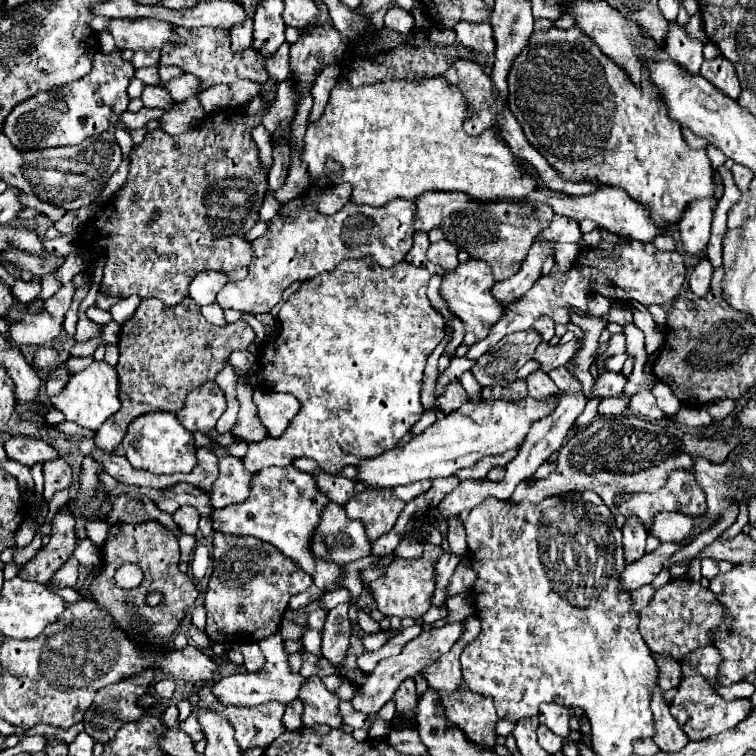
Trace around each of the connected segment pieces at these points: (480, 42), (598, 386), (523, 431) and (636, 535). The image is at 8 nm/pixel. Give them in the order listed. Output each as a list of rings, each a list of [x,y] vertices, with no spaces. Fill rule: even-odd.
[[[488,20],[482,24],[460,22],[454,30],[456,30],[456,40],[468,48],[476,48],[476,52],[492,52],[496,48],[492,26]]]
[[[602,372],[592,388],[592,396],[590,398],[610,398],[610,396],[618,396],[622,392],[626,384],[626,376],[622,374],[614,374],[614,372]]]
[[[526,398],[516,404],[504,404],[500,400],[492,402],[466,402],[456,412],[446,414],[446,418],[436,420],[428,430],[412,438],[404,446],[386,450],[374,458],[366,458],[356,464],[358,482],[364,482],[368,488],[396,488],[412,484],[424,478],[444,478],[456,474],[456,470],[476,464],[484,456],[504,454],[506,450],[518,448],[528,434],[528,428],[548,416],[556,408],[558,400],[552,404],[536,404],[536,400]]]
[[[628,520],[622,534],[624,534],[622,538],[624,560],[626,564],[632,564],[646,554],[646,536],[648,534],[644,532],[644,528],[640,528],[640,524],[636,524],[636,520]]]

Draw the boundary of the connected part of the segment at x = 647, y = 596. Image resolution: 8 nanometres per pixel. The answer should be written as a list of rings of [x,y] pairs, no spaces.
[[[644,586],[644,588],[638,588],[636,592],[632,592],[632,610],[638,614],[650,600],[652,600],[652,586]]]

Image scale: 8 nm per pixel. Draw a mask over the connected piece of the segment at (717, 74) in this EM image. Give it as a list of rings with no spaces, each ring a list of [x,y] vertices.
[[[718,56],[714,60],[706,60],[702,64],[700,74],[712,84],[716,86],[722,94],[726,94],[728,98],[736,100],[740,94],[740,82],[736,78],[736,70],[732,66],[730,60],[724,60],[724,56]]]

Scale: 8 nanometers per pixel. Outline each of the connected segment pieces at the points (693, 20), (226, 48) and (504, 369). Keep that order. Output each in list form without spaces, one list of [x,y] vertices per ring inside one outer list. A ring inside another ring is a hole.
[[[700,14],[690,16],[690,20],[688,20],[688,24],[686,24],[686,32],[688,32],[690,36],[698,38],[700,42],[708,42],[708,36],[706,36],[706,32],[704,32],[704,28],[702,28],[702,16],[700,16]]]
[[[176,28],[178,38],[164,44],[160,64],[162,66],[178,66],[186,74],[194,74],[200,82],[198,92],[212,88],[216,84],[230,84],[234,80],[246,78],[256,84],[266,84],[268,74],[265,70],[265,60],[260,53],[253,48],[244,52],[232,52],[230,48],[230,32],[216,30],[216,28]]]
[[[534,330],[508,334],[500,344],[492,346],[474,366],[472,374],[484,386],[508,386],[516,380],[516,372],[534,356],[536,346],[542,342]]]

